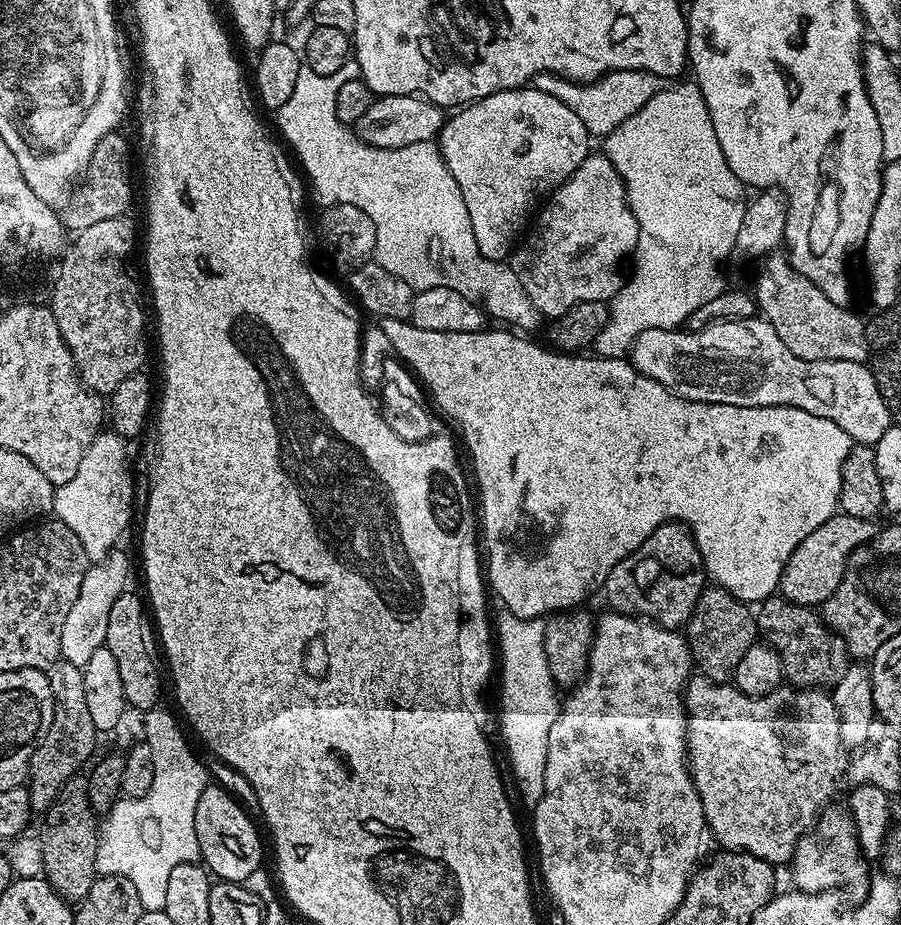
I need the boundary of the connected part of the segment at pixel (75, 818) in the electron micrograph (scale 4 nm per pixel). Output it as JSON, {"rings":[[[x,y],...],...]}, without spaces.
{"rings":[[[77,774],[60,787],[56,801],[42,816],[44,829],[38,832],[44,863],[42,875],[48,885],[69,902],[84,900],[90,886],[98,879],[96,855],[100,845],[100,828],[96,812],[88,797],[88,776]]]}

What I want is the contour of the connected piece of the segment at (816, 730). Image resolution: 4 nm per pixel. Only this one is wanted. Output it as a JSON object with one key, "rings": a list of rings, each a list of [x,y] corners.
{"rings":[[[696,674],[689,679],[688,686],[684,689],[684,706],[688,714],[688,754],[686,759],[715,843],[721,849],[730,852],[748,852],[773,866],[787,865],[796,852],[797,844],[804,839],[806,833],[820,819],[825,809],[835,801],[832,799],[836,796],[836,759],[840,756],[842,741],[840,722],[831,695],[818,688],[781,686],[772,692],[765,692],[762,696],[750,696],[747,692],[738,690],[735,683],[717,682],[703,674]]]}

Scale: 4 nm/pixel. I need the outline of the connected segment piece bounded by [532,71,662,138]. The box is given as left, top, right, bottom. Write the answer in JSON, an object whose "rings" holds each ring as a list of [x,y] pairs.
{"rings":[[[616,71],[588,83],[567,80],[551,72],[544,72],[532,81],[533,87],[546,94],[554,94],[569,106],[591,135],[602,138],[613,132],[630,115],[636,114],[662,87],[661,77],[646,71]]]}

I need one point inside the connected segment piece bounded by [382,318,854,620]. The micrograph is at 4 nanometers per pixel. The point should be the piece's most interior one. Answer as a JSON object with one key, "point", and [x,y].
{"point":[579,458]}

